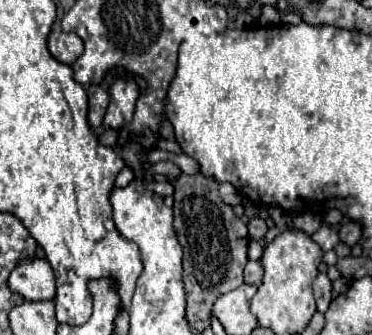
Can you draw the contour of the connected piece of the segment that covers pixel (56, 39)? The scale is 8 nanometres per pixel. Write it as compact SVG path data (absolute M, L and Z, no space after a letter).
M63 31L51 33L49 35L49 51L57 61L71 65L83 53L83 41L75 33L63 33Z

